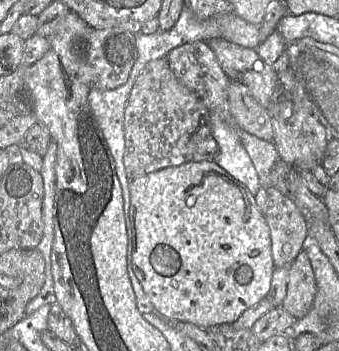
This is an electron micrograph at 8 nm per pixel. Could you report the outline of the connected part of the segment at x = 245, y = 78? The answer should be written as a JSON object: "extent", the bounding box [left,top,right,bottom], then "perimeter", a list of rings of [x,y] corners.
{"extent":[207,32,292,118],"perimeter":[[[279,32],[272,33],[256,49],[245,48],[223,38],[212,38],[207,43],[228,79],[245,85],[257,102],[268,110],[270,117],[274,114],[288,118],[292,114],[291,94],[281,86],[273,68],[286,49],[286,43]]]}

